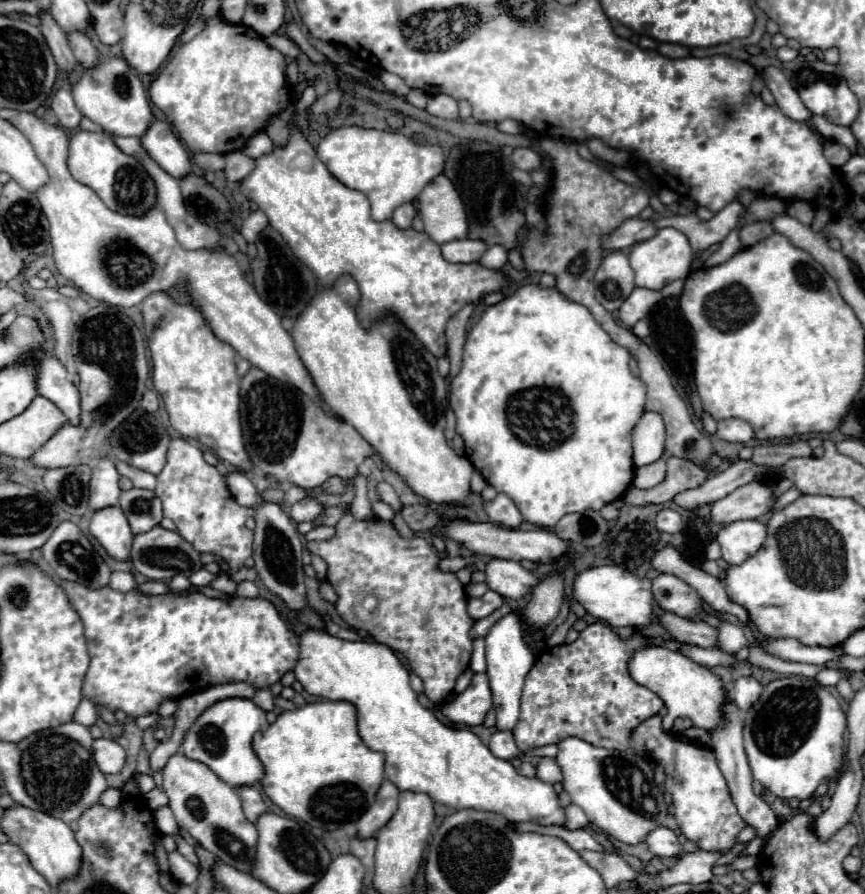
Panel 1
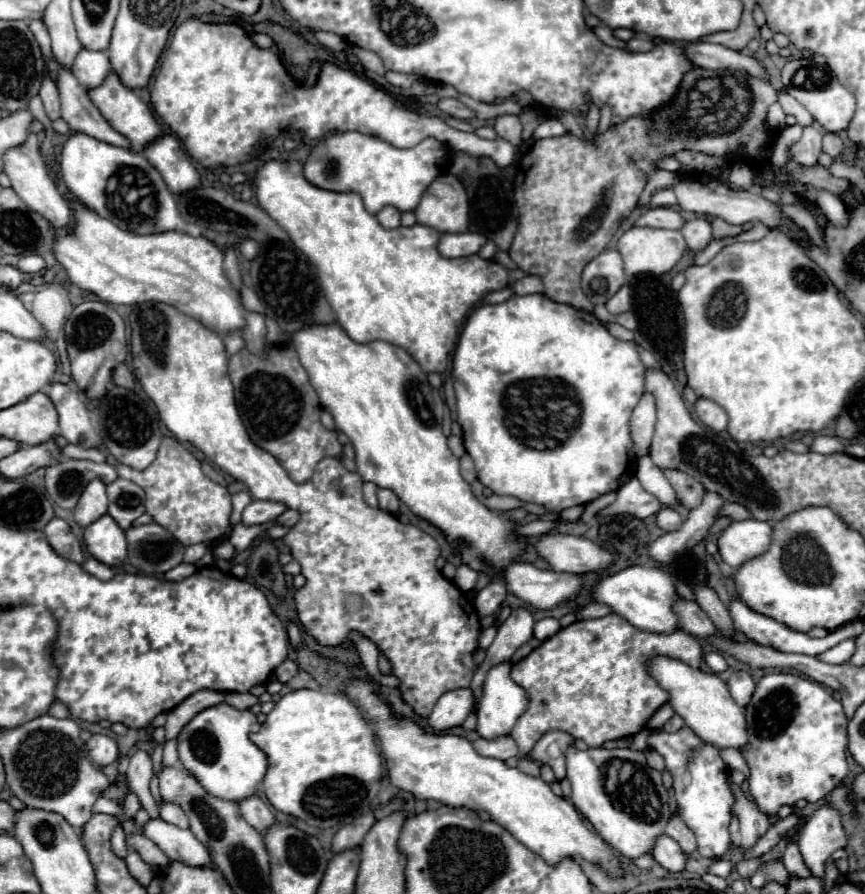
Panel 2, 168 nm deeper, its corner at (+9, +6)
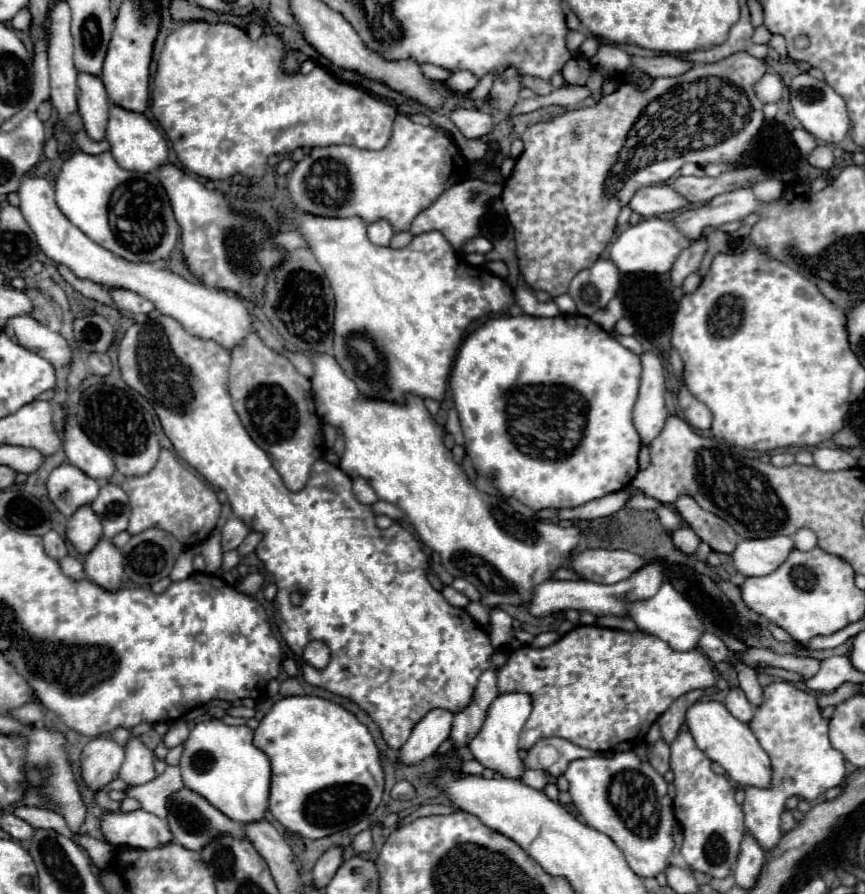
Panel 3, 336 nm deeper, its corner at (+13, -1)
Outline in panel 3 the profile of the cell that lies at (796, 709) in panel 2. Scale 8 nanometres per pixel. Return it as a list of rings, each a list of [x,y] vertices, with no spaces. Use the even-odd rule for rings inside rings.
[[[772,682],[764,688],[762,704],[756,706],[754,718],[748,726],[772,760],[772,782],[770,788],[744,788],[744,824],[746,830],[760,842],[760,846],[770,850],[784,836],[780,830],[780,814],[784,812],[786,800],[800,796],[802,800],[812,802],[828,788],[840,786],[846,776],[846,760],[842,752],[834,750],[830,744],[830,720],[822,716],[818,698],[792,686],[790,682]]]

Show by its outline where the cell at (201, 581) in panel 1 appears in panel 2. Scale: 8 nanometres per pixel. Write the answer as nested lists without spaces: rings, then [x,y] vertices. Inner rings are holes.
[[[180,563],[178,567],[170,569],[170,571],[164,575],[164,579],[166,579],[166,581],[182,581],[182,579],[190,577],[194,571],[196,571],[196,567],[194,567],[194,565],[186,565],[186,563]]]

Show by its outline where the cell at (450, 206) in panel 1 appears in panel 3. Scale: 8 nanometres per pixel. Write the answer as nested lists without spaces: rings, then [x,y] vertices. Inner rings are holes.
[[[464,180],[460,184],[454,184],[450,186],[448,190],[444,190],[434,204],[430,204],[426,210],[422,210],[412,226],[410,226],[410,232],[416,236],[416,234],[424,234],[424,232],[430,232],[430,230],[440,230],[446,240],[458,248],[462,246],[462,242],[474,238],[478,234],[478,224],[480,224],[480,218],[482,214],[486,212],[488,204],[500,196],[500,190],[502,186],[500,184],[486,184],[482,180]]]

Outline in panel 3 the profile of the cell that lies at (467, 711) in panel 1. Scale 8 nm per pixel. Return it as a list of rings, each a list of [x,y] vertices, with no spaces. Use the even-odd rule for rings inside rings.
[[[444,708],[430,710],[412,730],[408,742],[400,748],[402,764],[418,764],[438,750],[438,746],[450,736],[454,714]]]

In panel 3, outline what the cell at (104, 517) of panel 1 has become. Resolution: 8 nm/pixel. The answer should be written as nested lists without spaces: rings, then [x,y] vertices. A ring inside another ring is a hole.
[[[100,538],[98,544],[86,554],[84,572],[88,580],[96,582],[106,590],[118,590],[122,586],[122,554],[120,550],[108,540]]]

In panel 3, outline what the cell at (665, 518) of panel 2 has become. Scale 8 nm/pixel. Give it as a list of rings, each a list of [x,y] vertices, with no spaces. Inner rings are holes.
[[[678,528],[674,534],[672,534],[672,540],[674,540],[674,544],[682,550],[682,552],[686,552],[686,554],[694,554],[694,550],[698,548],[698,544],[700,544],[700,538],[694,534],[694,530],[690,530],[690,528]]]

